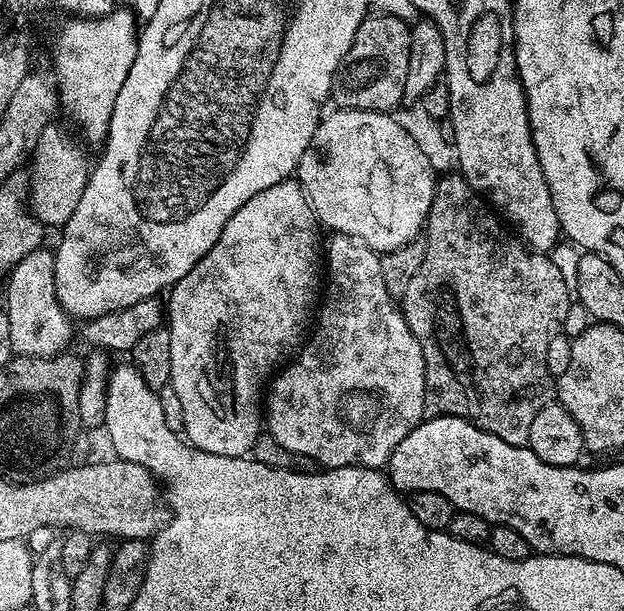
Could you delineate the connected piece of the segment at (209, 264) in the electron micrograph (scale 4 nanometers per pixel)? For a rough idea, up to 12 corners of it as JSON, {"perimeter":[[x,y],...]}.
{"perimeter":[[302,184],[228,219],[169,290],[195,449],[245,457],[324,277]]}

